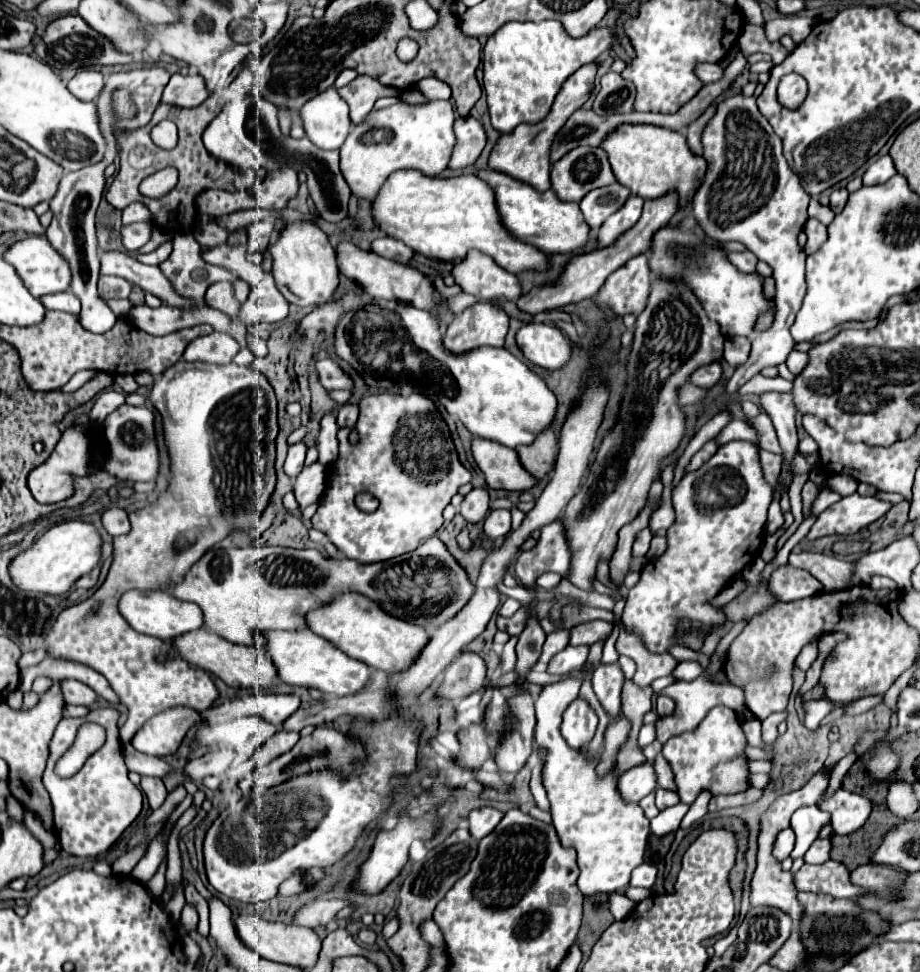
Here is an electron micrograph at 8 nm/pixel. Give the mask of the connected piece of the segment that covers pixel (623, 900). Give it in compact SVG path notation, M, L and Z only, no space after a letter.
M608 893L610 895L610 913L616 917L616 919L624 919L632 913L634 909L634 901L630 901L624 893Z

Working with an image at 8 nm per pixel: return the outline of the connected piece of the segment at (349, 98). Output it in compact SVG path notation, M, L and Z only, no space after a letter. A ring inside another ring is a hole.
M358 75L350 85L338 89L338 93L348 103L350 119L354 121L354 125L366 119L366 115L372 111L376 99L398 95L398 91L394 87L386 87L368 75Z

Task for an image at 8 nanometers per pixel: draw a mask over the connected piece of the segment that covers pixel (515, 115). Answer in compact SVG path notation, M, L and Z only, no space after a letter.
M558 21L540 23L506 23L488 37L484 47L484 89L488 97L488 113L492 127L500 135L510 135L520 123L540 123L550 113L550 107L562 89L562 83L582 65L596 61L610 49L614 37L610 29L592 29L580 39L564 33Z

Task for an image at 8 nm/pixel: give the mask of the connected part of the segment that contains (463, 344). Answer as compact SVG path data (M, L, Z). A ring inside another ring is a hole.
M478 301L448 325L442 343L446 351L462 355L484 345L504 347L506 333L508 315L492 303Z

